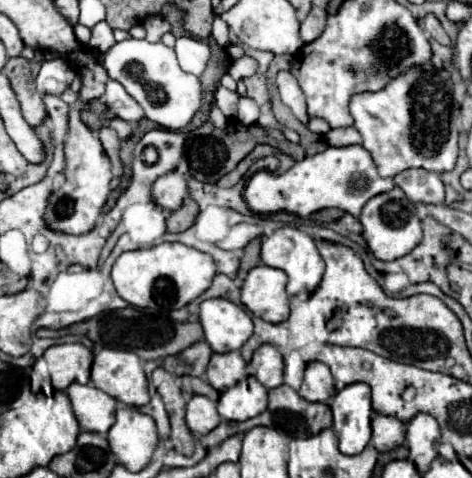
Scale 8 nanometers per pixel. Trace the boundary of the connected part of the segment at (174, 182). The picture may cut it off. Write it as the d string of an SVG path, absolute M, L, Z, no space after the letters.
M169 172L169 174L161 176L159 180L153 182L151 196L153 196L153 202L157 206L161 206L165 212L175 212L181 206L183 198L187 196L185 176L177 174L177 172Z

